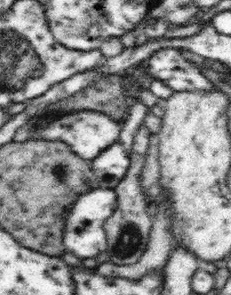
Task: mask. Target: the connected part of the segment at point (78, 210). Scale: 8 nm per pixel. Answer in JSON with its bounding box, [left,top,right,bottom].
[63,187,117,260]

